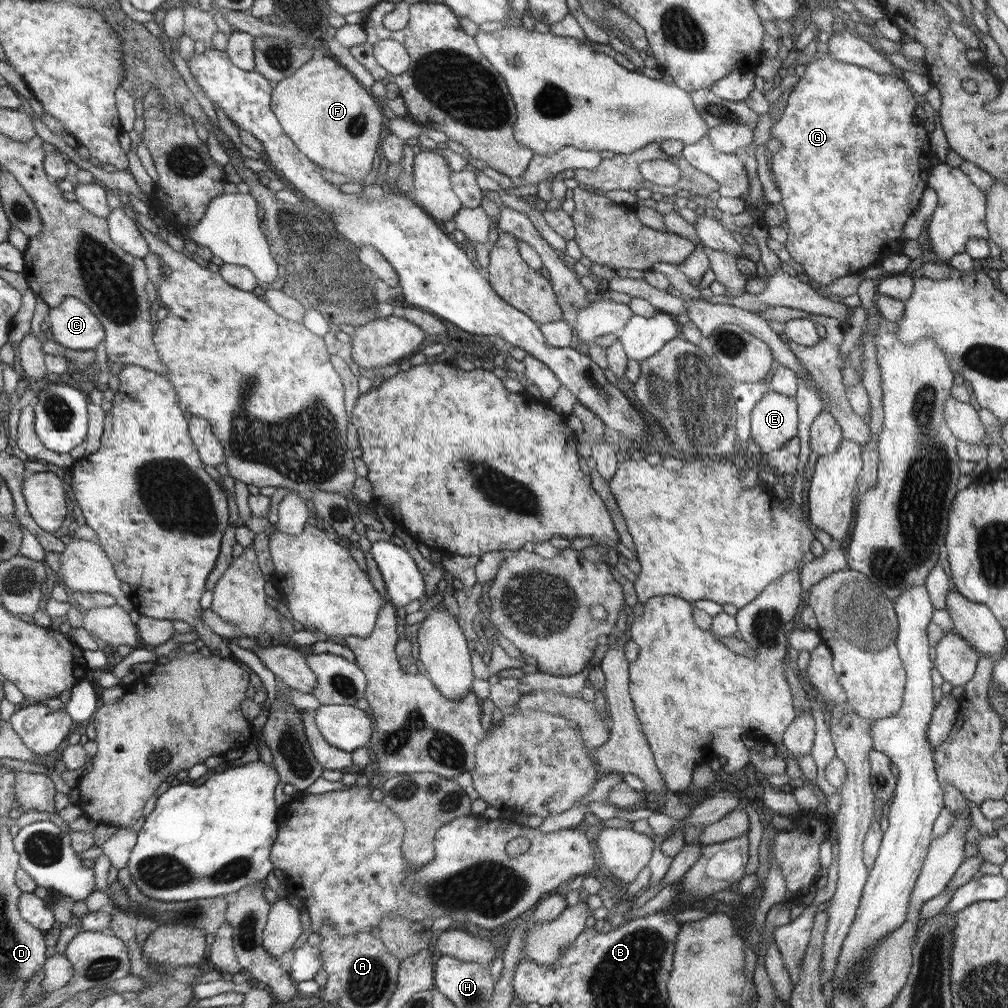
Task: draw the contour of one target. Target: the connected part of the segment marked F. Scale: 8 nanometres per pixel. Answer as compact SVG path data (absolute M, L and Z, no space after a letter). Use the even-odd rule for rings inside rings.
M319 55L319 60L309 59L293 76L275 84L271 110L305 158L361 184L371 170L383 132L383 116L369 94L343 65Z

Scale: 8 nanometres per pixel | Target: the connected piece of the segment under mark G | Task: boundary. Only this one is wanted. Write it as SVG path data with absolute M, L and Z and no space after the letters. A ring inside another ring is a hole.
M829 54L811 59L804 66L804 74L797 80L795 86L792 87L792 92L787 96L787 104L779 121L769 129L771 139L781 142L781 149L771 154L768 169L771 169L770 174L775 177L774 184L780 192L780 205L785 209L787 236L783 246L788 251L789 258L803 268L809 281L813 280L824 287L839 276L855 275L860 273L865 266L879 265L884 258L902 252L899 234L901 234L903 222L917 210L921 192L925 190L925 180L928 180L927 174L921 174L921 172L929 170L931 166L929 158L932 157L932 153L929 146L929 132L923 130L919 120L913 118L915 106L917 106L913 100L913 94L907 88L907 84L899 80L899 77L876 74L875 71L867 70L865 67L839 62Z

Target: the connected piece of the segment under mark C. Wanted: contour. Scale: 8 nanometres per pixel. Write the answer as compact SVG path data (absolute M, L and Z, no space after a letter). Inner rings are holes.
M75 297L66 298L57 308L49 310L45 327L50 337L73 350L93 350L106 337L106 328L100 318L86 302Z

